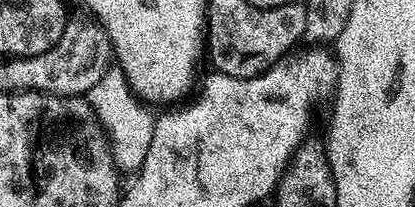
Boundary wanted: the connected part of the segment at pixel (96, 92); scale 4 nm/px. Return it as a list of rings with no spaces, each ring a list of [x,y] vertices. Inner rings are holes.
[[[117,65],[110,66],[100,82],[95,83],[86,93],[87,101],[94,110],[98,121],[107,135],[111,157],[117,169],[129,173],[136,172],[145,161],[146,152],[152,142],[154,116],[132,92],[124,73]]]

